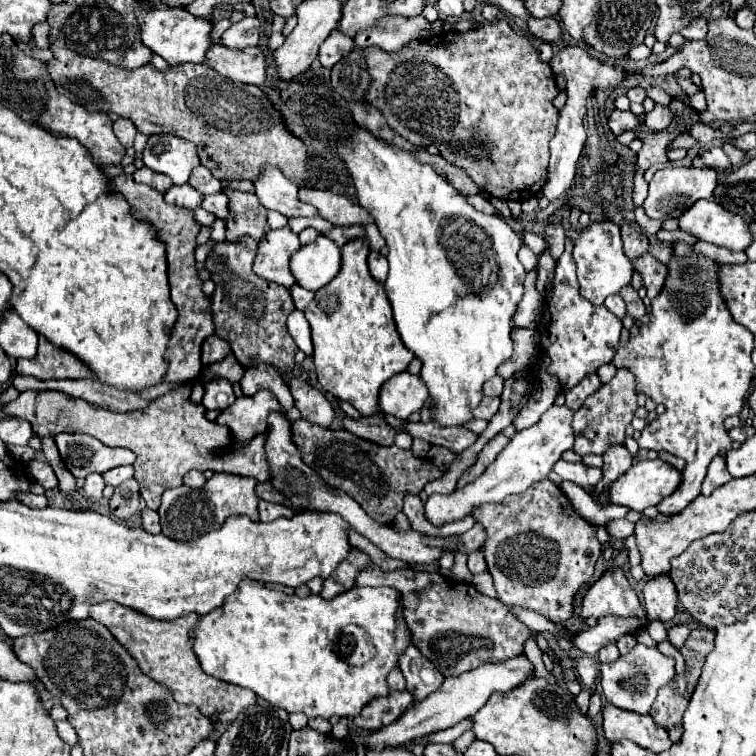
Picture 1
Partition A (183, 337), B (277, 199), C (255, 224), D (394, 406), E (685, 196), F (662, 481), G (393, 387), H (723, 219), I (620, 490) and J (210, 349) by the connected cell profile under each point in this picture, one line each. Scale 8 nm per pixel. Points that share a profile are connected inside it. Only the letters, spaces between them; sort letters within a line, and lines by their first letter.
A
B
C
D G
E
F I
H
J

